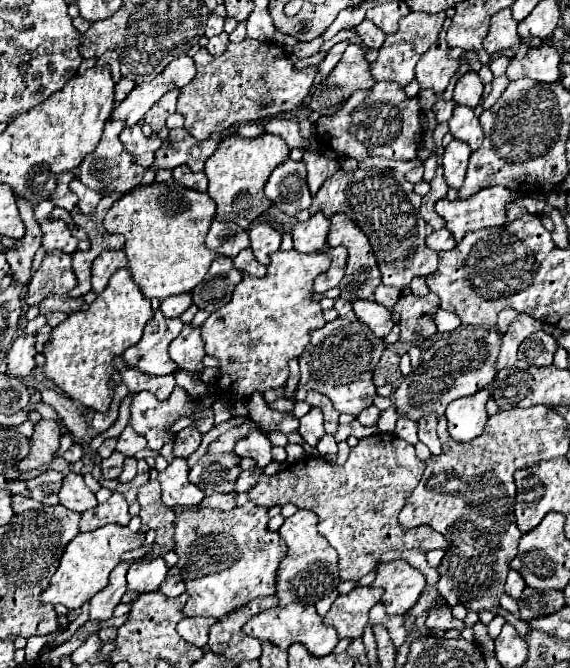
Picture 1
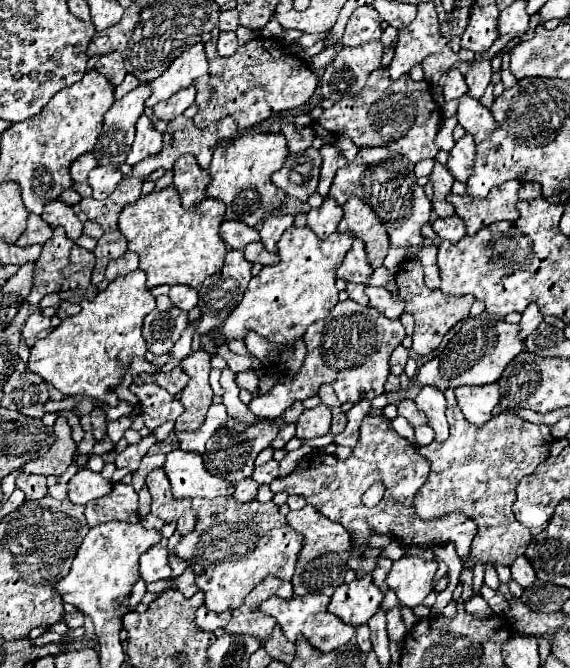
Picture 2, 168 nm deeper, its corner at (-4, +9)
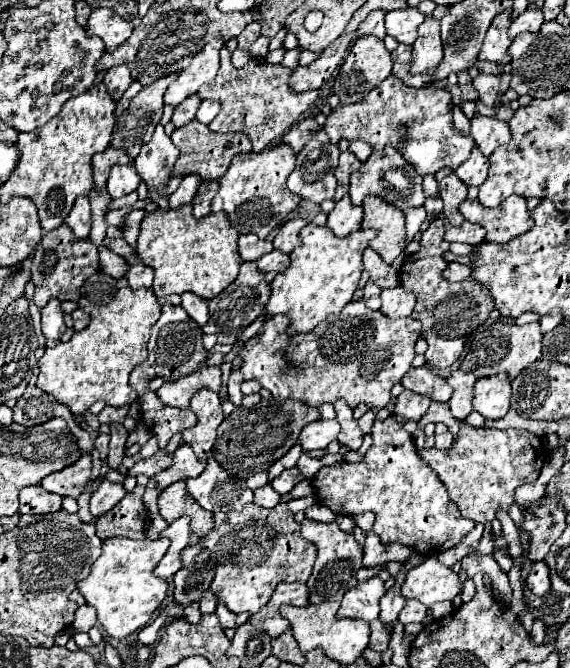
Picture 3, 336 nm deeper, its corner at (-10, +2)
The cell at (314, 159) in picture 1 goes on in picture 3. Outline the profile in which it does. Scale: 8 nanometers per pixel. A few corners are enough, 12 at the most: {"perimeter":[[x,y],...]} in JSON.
{"perimeter":[[349,151],[341,153],[335,171],[335,201],[349,191],[349,175],[361,167],[361,161]]}

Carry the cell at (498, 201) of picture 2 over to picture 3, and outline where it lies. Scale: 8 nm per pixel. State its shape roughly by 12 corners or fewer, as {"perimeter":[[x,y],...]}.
{"perimeter":[[511,195],[487,209],[465,199],[461,215],[487,229],[487,243],[529,231],[525,197]]}

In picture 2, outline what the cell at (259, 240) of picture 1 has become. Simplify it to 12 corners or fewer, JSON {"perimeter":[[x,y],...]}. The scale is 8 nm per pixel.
{"perimeter":[[293,214],[271,216],[261,228],[261,242],[277,252],[279,238],[293,226]]}

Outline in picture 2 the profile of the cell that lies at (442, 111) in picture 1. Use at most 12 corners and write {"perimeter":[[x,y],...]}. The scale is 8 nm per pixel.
{"perimeter":[[455,68],[445,80],[445,100],[467,94],[465,76]]}

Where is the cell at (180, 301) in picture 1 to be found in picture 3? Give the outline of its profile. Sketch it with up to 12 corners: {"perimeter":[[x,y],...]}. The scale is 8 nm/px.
{"perimeter":[[195,293],[181,295],[181,307],[201,327],[209,319],[205,299]]}

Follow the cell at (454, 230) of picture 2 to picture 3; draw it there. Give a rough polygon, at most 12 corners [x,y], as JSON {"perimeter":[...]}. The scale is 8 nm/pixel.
{"perimeter":[[463,221],[445,231],[445,241],[477,245],[485,229],[477,223]]}

